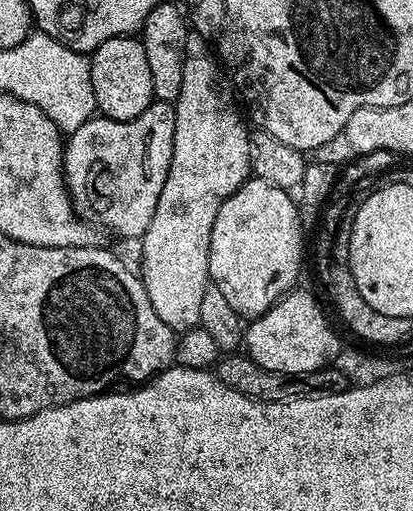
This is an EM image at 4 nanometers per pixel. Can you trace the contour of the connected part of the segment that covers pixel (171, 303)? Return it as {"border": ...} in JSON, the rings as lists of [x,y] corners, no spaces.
{"border":[[[196,31],[190,32],[185,44],[183,87],[179,87],[175,102],[171,167],[167,171],[167,183],[163,183],[163,195],[159,195],[159,203],[155,203],[151,227],[147,227],[145,236],[139,241],[139,276],[145,284],[147,299],[151,299],[155,315],[159,315],[159,319],[177,335],[200,326],[203,291],[211,284],[209,252],[215,215],[219,215],[219,207],[224,201],[251,177],[250,130],[245,129],[246,118],[242,110],[237,110],[225,94],[221,77],[223,81],[222,70],[209,42]]]}

